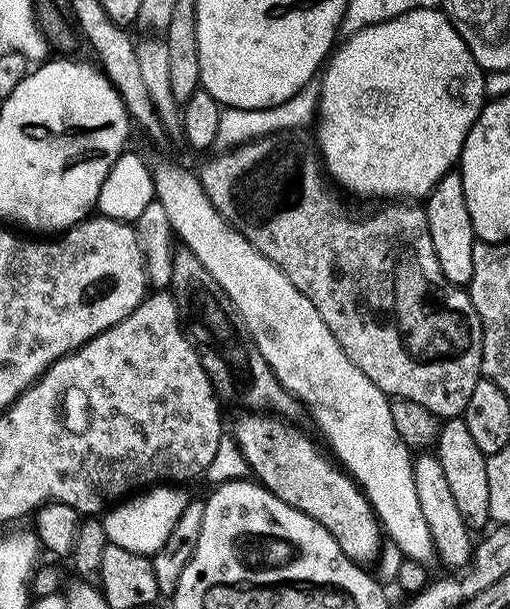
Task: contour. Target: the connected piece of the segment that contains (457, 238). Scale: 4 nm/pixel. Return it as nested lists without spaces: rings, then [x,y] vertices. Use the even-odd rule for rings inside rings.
[[[450,170],[443,178],[439,178],[436,186],[429,191],[423,207],[431,243],[444,277],[449,284],[468,286],[471,282],[475,237],[471,226],[471,214],[467,214],[467,198],[463,194],[463,178],[460,171]]]

